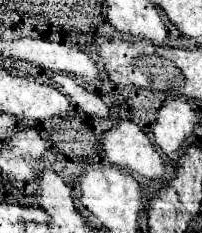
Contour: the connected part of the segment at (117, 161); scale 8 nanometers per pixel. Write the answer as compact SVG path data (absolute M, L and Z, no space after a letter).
M119 120L101 138L103 150L111 164L137 172L149 180L165 176L165 164L155 144L131 120Z

